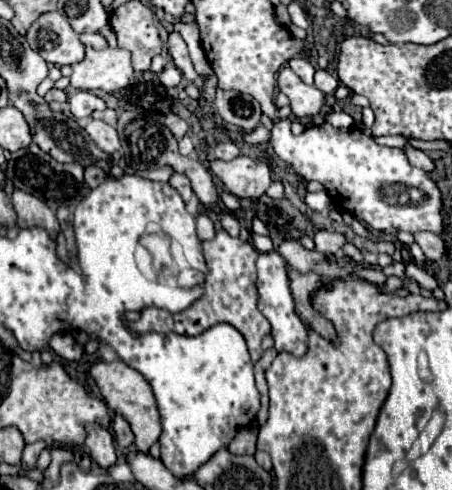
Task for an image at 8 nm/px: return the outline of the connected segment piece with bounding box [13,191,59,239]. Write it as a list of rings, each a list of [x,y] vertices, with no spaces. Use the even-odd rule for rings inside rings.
[[[15,191],[13,193],[13,205],[17,213],[17,225],[21,229],[25,227],[43,227],[53,235],[53,239],[59,233],[59,221],[55,213],[47,207],[45,201],[37,199],[35,195],[29,195],[25,191]]]

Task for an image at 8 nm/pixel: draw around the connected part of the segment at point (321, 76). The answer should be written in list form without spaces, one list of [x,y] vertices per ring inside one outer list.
[[[319,69],[319,71],[315,73],[315,87],[317,87],[319,91],[323,91],[323,93],[333,93],[333,91],[337,89],[337,85],[339,85],[339,81],[337,81],[331,73],[327,73],[325,69]]]

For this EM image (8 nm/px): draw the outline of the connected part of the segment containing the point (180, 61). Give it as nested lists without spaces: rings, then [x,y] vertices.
[[[177,31],[169,33],[169,53],[171,53],[177,69],[183,73],[183,77],[187,81],[195,81],[197,79],[197,71],[193,69],[193,63],[191,63],[189,51],[187,51],[187,45],[185,45],[183,37]]]

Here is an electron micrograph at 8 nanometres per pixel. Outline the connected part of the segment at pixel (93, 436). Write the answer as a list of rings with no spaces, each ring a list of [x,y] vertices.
[[[85,427],[87,429],[87,453],[89,457],[103,469],[109,469],[117,463],[117,451],[115,451],[115,439],[113,435],[103,427]]]

